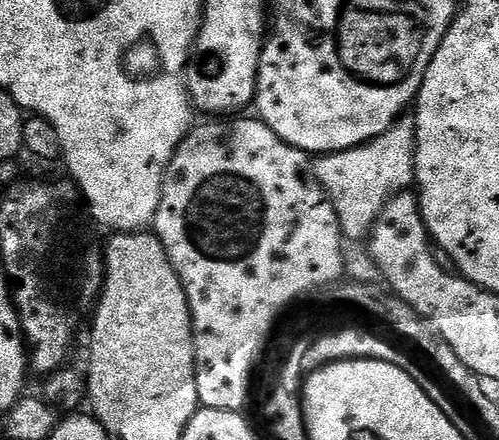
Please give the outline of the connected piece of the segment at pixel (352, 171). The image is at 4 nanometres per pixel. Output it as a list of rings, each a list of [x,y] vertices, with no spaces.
[[[402,115],[390,129],[375,139],[338,153],[323,153],[313,161],[315,179],[329,196],[335,215],[341,224],[346,242],[364,242],[373,231],[377,216],[397,193],[414,188],[417,180],[415,151],[417,150],[417,118]]]

